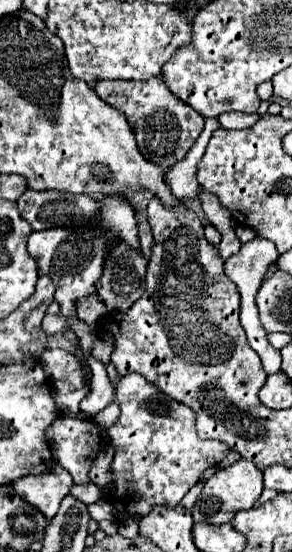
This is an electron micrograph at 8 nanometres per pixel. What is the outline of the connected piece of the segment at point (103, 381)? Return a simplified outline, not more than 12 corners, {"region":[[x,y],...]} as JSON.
{"region":[[88,354],[92,370],[88,398],[80,402],[86,416],[104,410],[112,400],[106,366]]}

